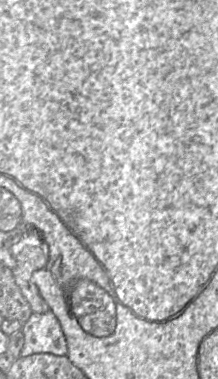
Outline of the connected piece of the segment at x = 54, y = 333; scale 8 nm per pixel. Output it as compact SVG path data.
M51 310L46 313L32 312L23 324L24 346L20 356L26 357L37 353L50 353L67 356L67 342L61 325Z

